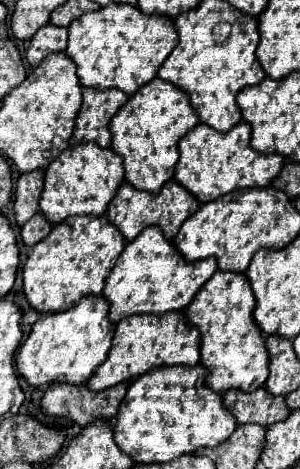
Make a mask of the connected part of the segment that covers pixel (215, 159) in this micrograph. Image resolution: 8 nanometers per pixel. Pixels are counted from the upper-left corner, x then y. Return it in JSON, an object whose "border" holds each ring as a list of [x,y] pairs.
{"border":[[[244,121],[228,133],[214,131],[212,127],[200,123],[180,139],[178,151],[180,159],[176,163],[174,179],[186,187],[190,195],[194,195],[194,199],[200,203],[214,201],[216,197],[222,197],[238,187],[268,187],[284,165],[282,155],[264,155],[258,151],[254,153],[250,147],[250,125]]]}

